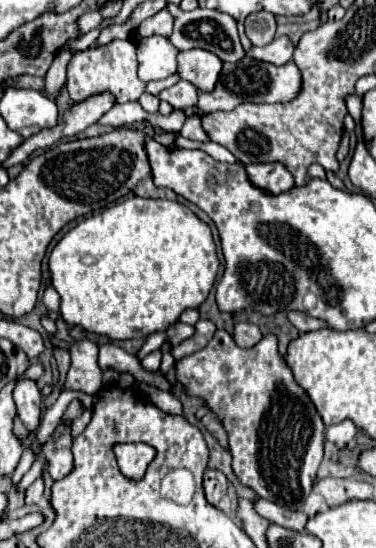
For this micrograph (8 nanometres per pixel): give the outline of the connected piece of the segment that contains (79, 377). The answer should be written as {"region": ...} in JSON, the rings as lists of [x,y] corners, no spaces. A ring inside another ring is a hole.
{"region":[[[89,340],[81,342],[79,344],[61,344],[61,342],[55,342],[53,344],[57,346],[63,346],[71,352],[71,370],[67,374],[67,380],[65,380],[65,388],[67,390],[81,390],[85,394],[95,394],[103,388],[101,384],[101,368],[97,366],[97,346]],[[77,350],[77,352],[75,352]]]}

